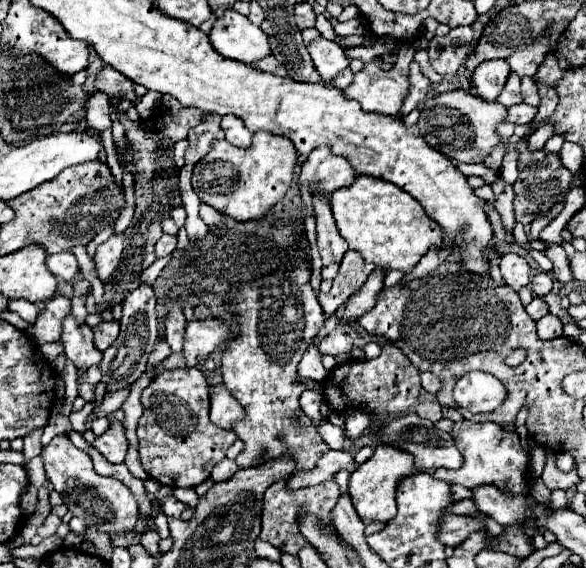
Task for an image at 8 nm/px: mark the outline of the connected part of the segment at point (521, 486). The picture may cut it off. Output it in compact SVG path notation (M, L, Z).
M463 420L461 424L455 424L451 430L451 436L455 440L455 446L461 450L465 462L461 470L449 470L438 468L433 472L433 478L449 482L449 484L461 484L461 486L479 486L479 484L495 484L501 490L513 492L513 494L525 494L527 492L527 468L529 468L529 454L523 450L517 432L507 432L505 428L483 422L475 424L469 420Z

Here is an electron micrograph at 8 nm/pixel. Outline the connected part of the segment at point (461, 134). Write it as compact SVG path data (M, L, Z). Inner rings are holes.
M453 90L435 98L429 98L421 106L419 116L419 130L425 136L425 140L457 162L485 162L485 158L501 144L501 136L497 132L497 126L505 122L507 108L499 102L485 102L473 94L467 94L463 90Z

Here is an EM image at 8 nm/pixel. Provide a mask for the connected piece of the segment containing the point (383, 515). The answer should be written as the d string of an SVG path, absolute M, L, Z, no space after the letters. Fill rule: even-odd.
M379 444L373 452L373 456L363 462L349 480L349 494L353 500L353 506L357 510L357 514L361 516L361 520L367 522L389 522L389 518L393 518L393 514L397 514L397 504L395 504L395 494L397 488L401 484L401 480L405 480L405 476L415 474L415 458L413 454L405 452L405 450L397 450L395 446L389 444Z

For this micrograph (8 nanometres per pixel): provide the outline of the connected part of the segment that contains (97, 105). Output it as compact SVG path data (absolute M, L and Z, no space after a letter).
M93 92L89 102L85 104L85 112L87 112L87 126L97 130L97 132L103 132L103 130L109 130L113 126L111 122L111 116L109 116L109 96L103 94L103 92Z

